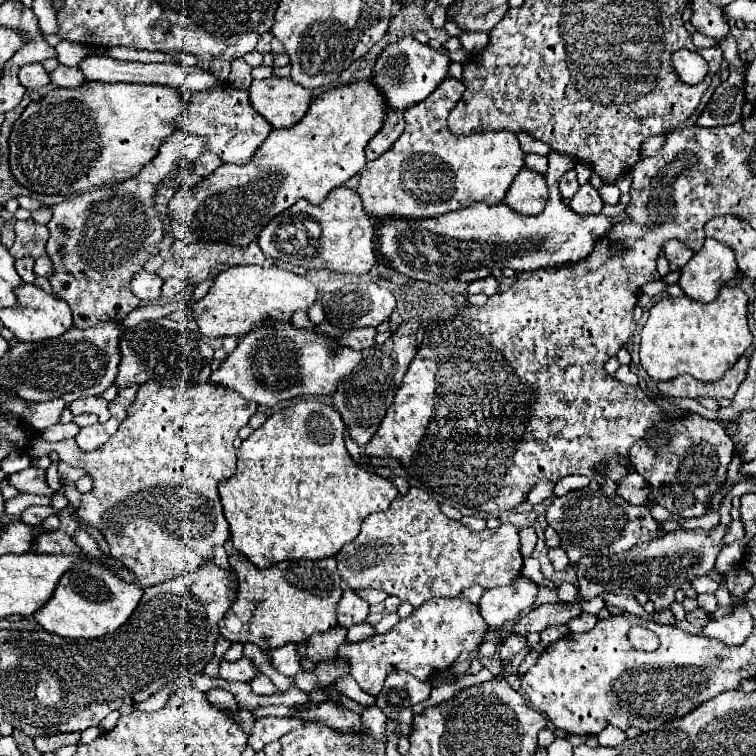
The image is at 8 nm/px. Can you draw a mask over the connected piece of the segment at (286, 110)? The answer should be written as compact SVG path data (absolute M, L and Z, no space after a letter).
M270 77L264 81L252 81L250 103L272 127L290 127L298 123L310 103L314 91L284 77Z

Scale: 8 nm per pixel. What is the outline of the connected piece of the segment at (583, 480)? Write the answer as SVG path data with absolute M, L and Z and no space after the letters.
M570 475L570 477L564 477L560 483L556 483L554 487L554 495L564 495L566 491L572 491L572 489L582 489L590 483L588 477L582 477L582 475Z

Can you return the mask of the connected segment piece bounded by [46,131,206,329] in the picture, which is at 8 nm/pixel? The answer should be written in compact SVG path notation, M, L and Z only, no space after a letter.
M174 131L162 141L158 155L146 163L136 177L86 191L52 207L46 255L54 265L54 273L48 281L54 295L70 305L74 327L84 329L108 319L124 319L140 305L140 299L130 289L132 275L138 273L150 257L158 255L158 245L164 237L164 223L154 203L156 189L174 169L196 161L204 151L206 145L202 137Z

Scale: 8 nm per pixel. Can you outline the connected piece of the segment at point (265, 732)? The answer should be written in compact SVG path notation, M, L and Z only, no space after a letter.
M268 717L268 719L258 719L254 723L252 735L248 737L248 743L254 751L262 751L268 743L278 741L282 735L300 729L302 725L306 725L306 719L278 719L278 717Z

